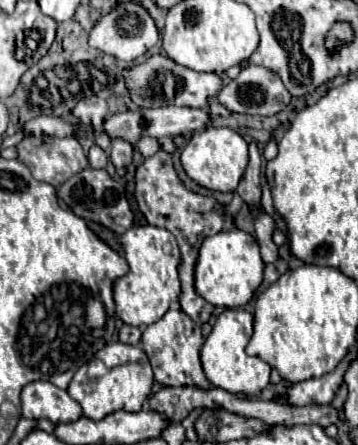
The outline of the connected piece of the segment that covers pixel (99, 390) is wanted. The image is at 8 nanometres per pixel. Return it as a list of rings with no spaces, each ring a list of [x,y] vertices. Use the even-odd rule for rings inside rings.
[[[117,341],[117,343],[107,343],[103,349],[95,353],[95,357],[89,363],[79,367],[67,391],[81,405],[85,417],[103,419],[105,415],[121,409],[129,413],[141,411],[143,403],[147,401],[153,389],[153,383],[155,379],[153,379],[153,371],[145,351],[135,345]]]

